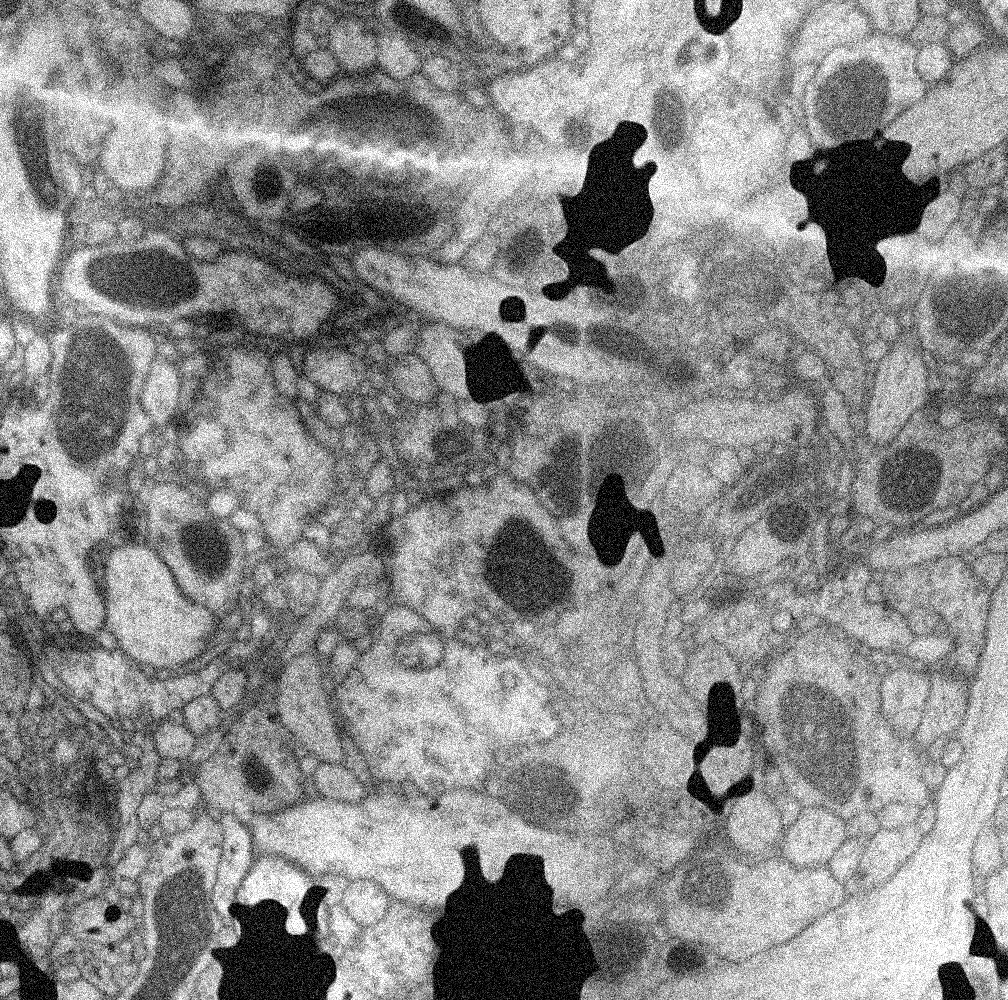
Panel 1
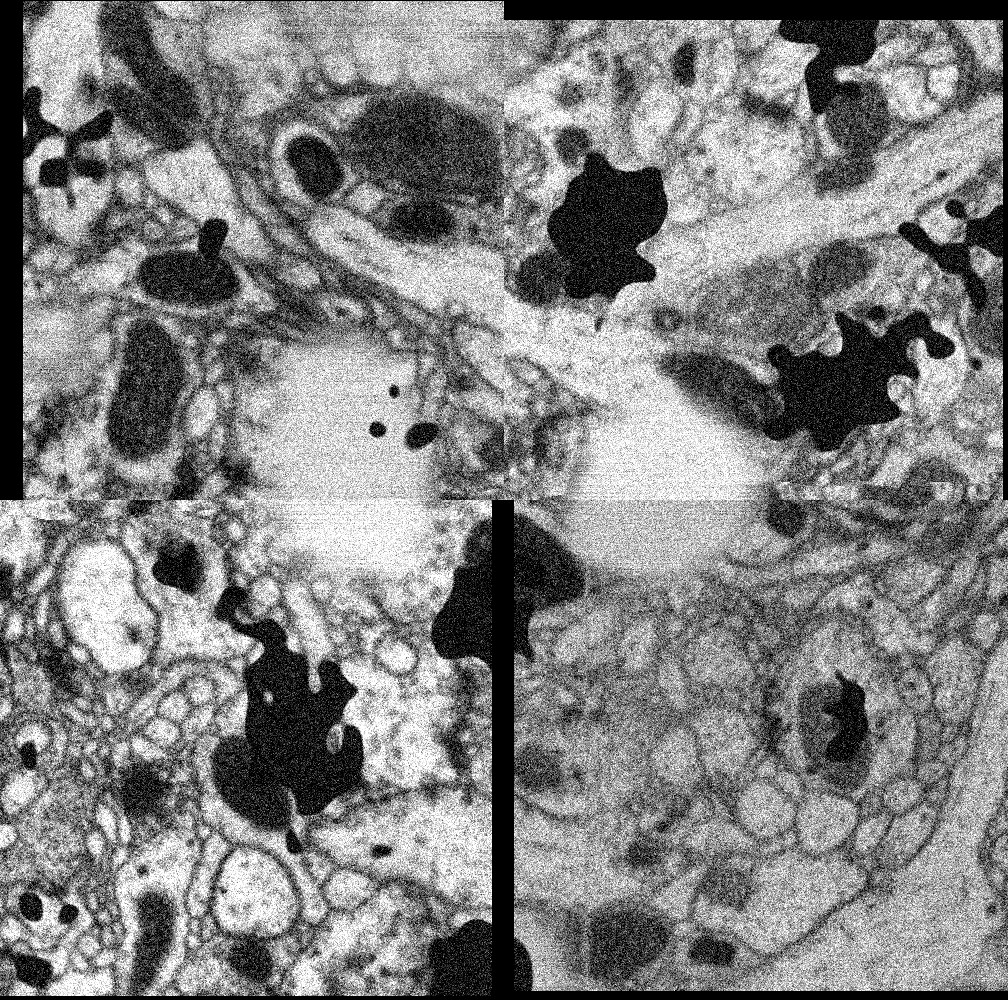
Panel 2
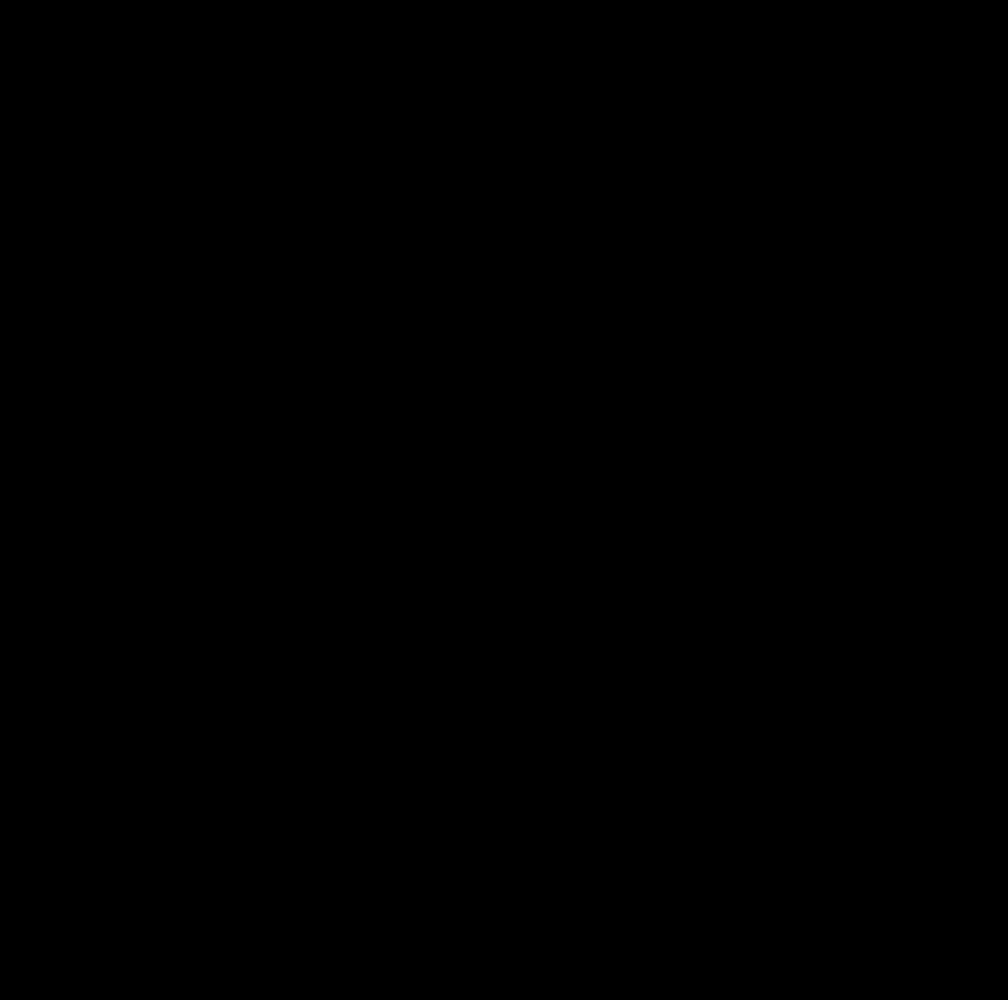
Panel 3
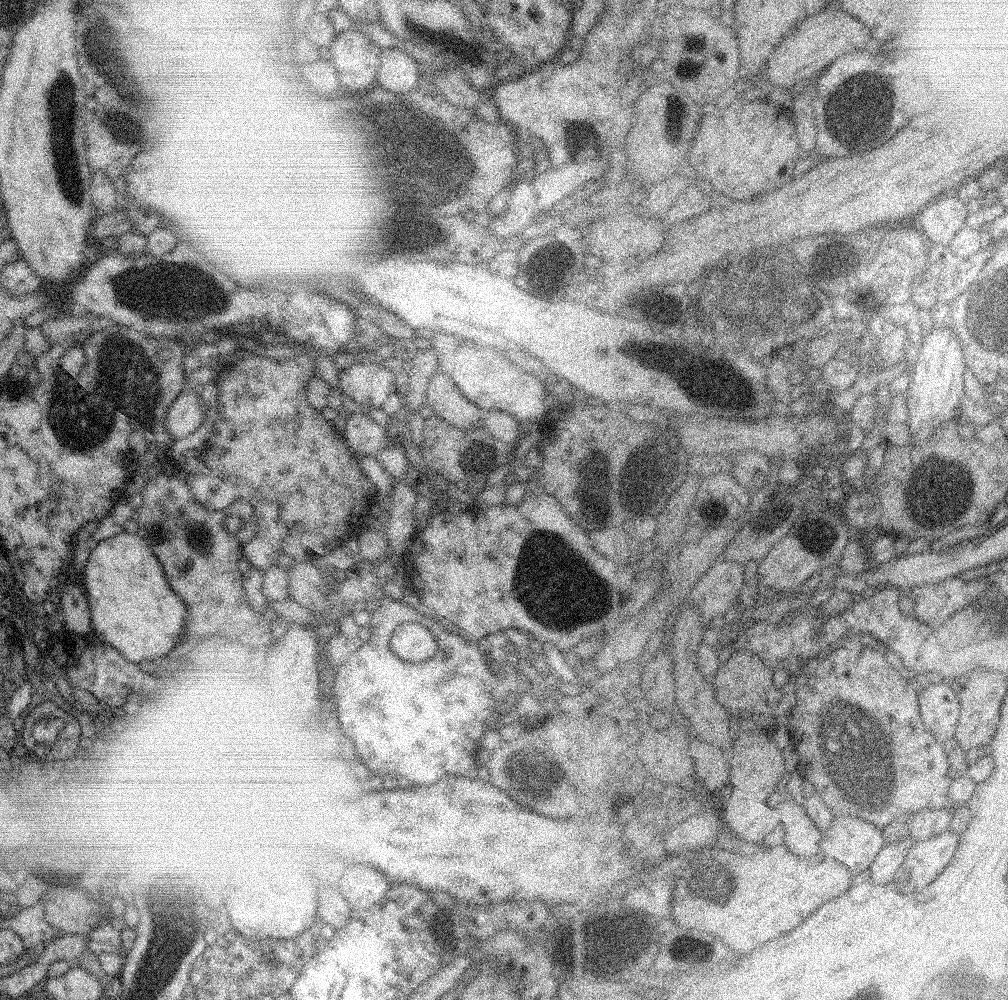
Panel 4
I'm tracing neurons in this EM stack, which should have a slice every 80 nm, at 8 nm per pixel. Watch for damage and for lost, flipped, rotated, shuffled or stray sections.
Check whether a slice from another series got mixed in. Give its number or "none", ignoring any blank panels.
none

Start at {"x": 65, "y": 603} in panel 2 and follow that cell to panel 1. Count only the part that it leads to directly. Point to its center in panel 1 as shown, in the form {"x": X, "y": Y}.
{"x": 154, "y": 625}

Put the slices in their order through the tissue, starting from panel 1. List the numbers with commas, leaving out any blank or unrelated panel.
1, 4, 2

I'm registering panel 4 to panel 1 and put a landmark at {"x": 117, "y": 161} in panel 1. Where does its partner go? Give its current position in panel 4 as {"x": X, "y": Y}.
{"x": 148, "y": 176}

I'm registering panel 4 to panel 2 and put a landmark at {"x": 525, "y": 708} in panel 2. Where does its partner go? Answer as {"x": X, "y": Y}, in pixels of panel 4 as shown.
{"x": 517, "y": 704}

